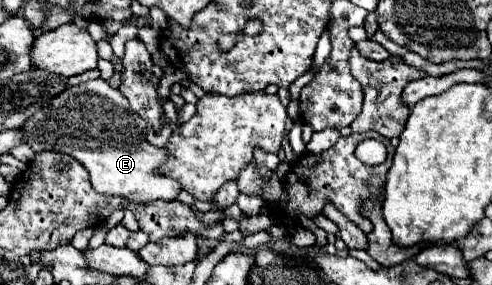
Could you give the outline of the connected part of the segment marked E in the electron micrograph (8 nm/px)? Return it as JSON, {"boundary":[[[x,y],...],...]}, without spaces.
{"boundary":[[[94,79],[68,87],[52,97],[20,131],[24,133],[24,143],[30,145],[34,153],[58,151],[82,163],[96,193],[118,195],[136,203],[176,199],[182,187],[178,187],[174,179],[164,179],[164,175],[154,173],[166,161],[166,149],[152,147],[146,141],[144,125],[146,121],[130,109],[118,89],[112,89],[104,79]]]}

